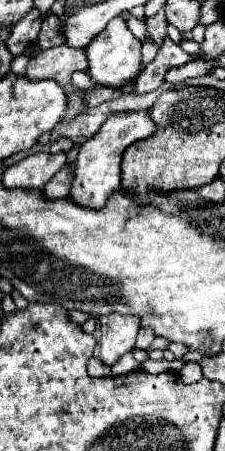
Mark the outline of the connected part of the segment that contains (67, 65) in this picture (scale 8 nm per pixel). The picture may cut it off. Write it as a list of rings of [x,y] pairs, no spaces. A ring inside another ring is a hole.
[[[59,45],[59,47],[45,49],[39,53],[39,57],[31,59],[25,75],[33,79],[53,79],[65,89],[69,97],[69,109],[63,121],[69,121],[81,113],[79,97],[75,95],[75,87],[71,85],[71,73],[85,71],[85,69],[87,69],[85,49],[73,49],[69,45]]]

